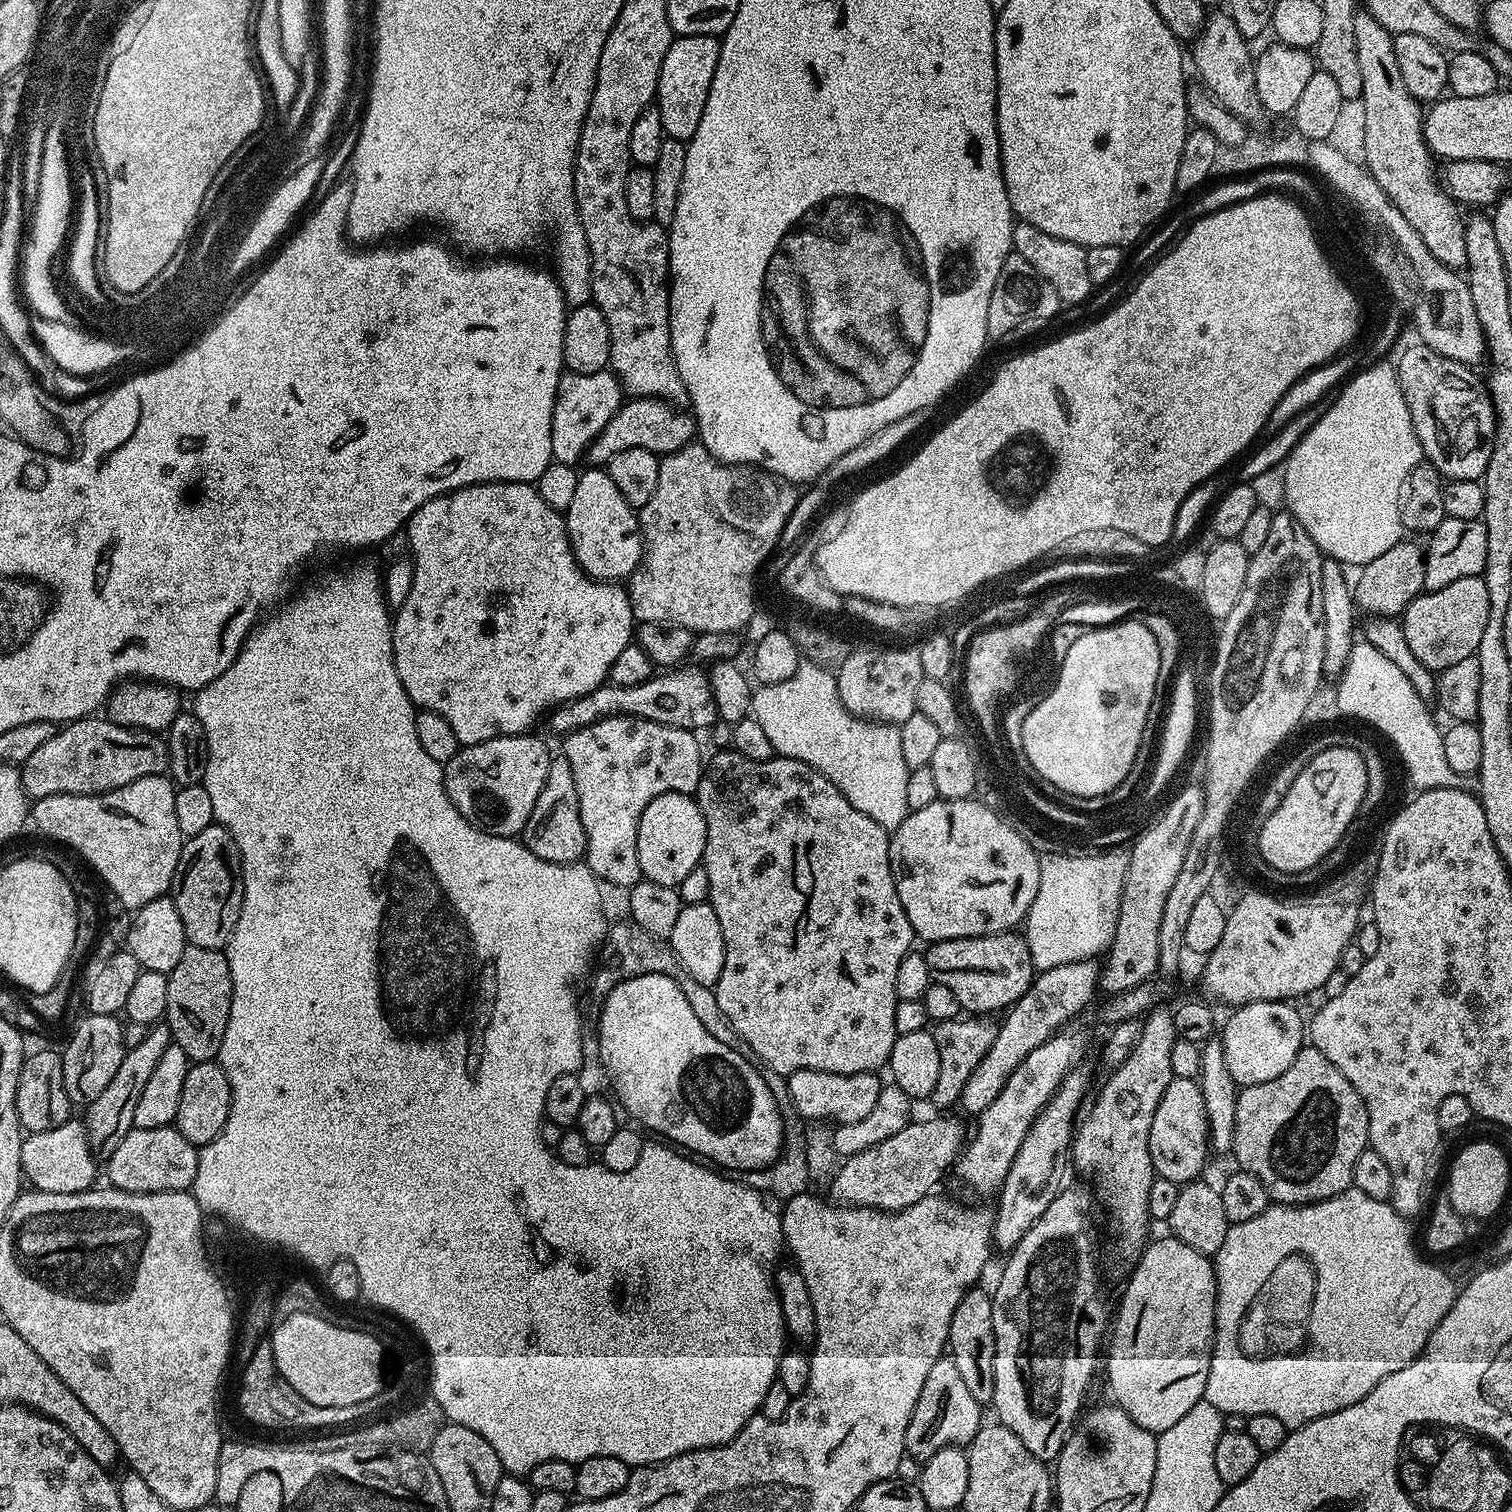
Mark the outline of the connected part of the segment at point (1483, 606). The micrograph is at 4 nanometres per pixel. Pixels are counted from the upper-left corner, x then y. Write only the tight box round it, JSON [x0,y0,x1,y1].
[1402,575,1490,674]

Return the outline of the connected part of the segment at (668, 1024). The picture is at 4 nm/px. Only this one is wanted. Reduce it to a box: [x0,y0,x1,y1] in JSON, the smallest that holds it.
[598,974,784,1174]

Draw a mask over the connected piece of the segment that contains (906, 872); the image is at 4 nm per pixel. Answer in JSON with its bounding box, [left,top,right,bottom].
[888,798,1040,942]

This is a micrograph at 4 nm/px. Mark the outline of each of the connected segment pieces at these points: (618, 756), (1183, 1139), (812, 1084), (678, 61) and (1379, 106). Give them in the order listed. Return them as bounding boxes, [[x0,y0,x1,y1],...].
[[562,716,702,890],[1148,1078,1210,1186],[786,1070,882,1125],[654,36,720,142],[1354,11,1468,270]]

